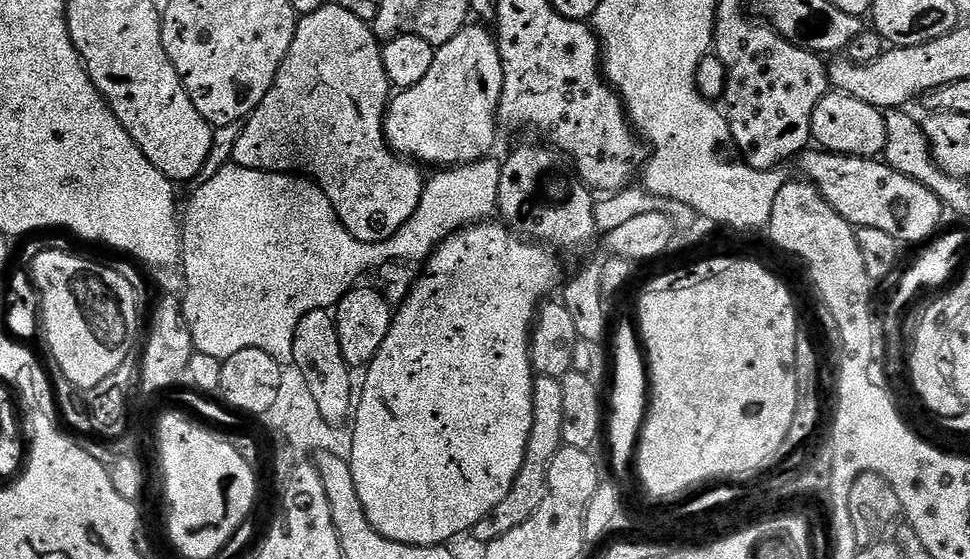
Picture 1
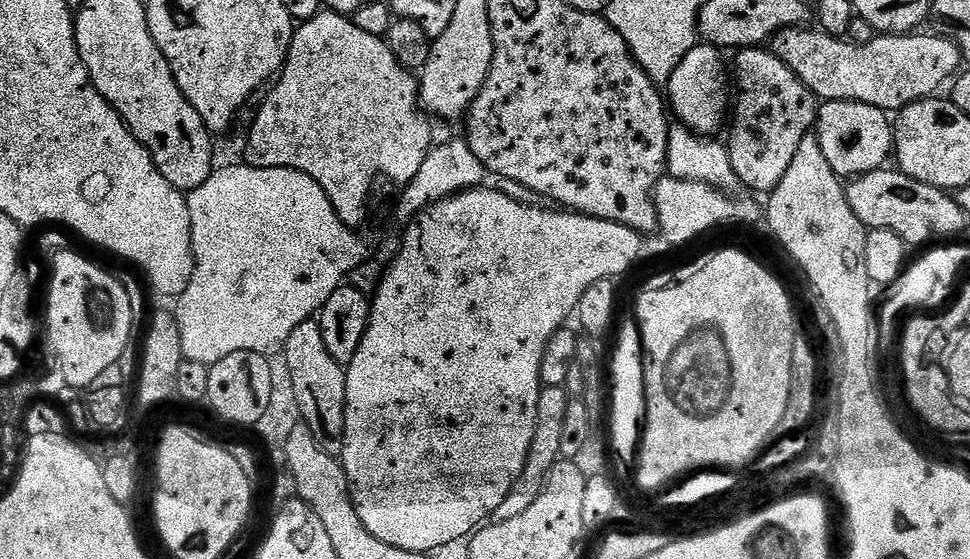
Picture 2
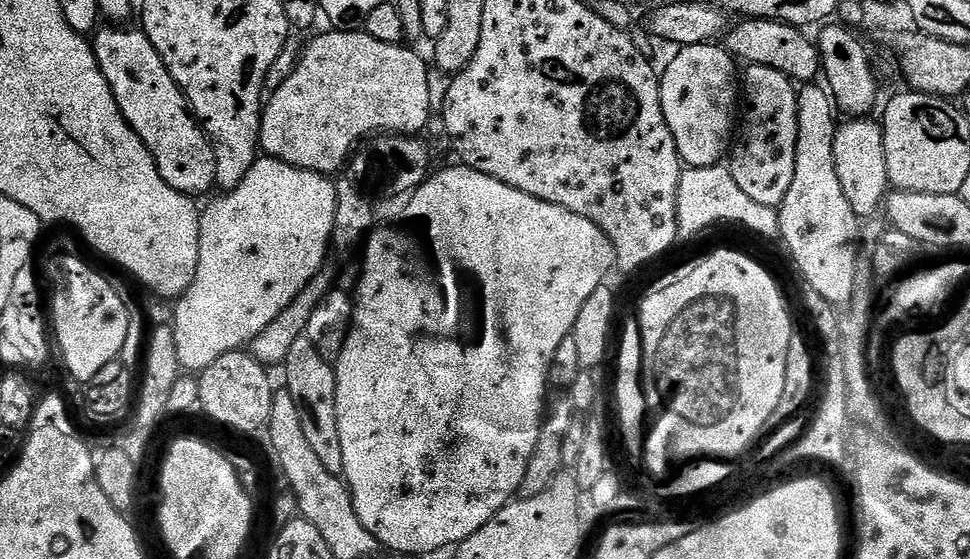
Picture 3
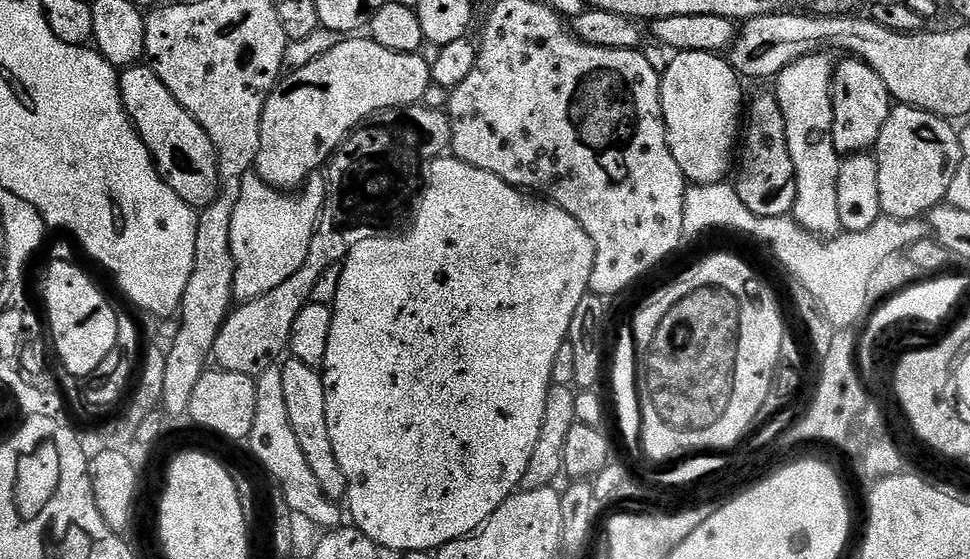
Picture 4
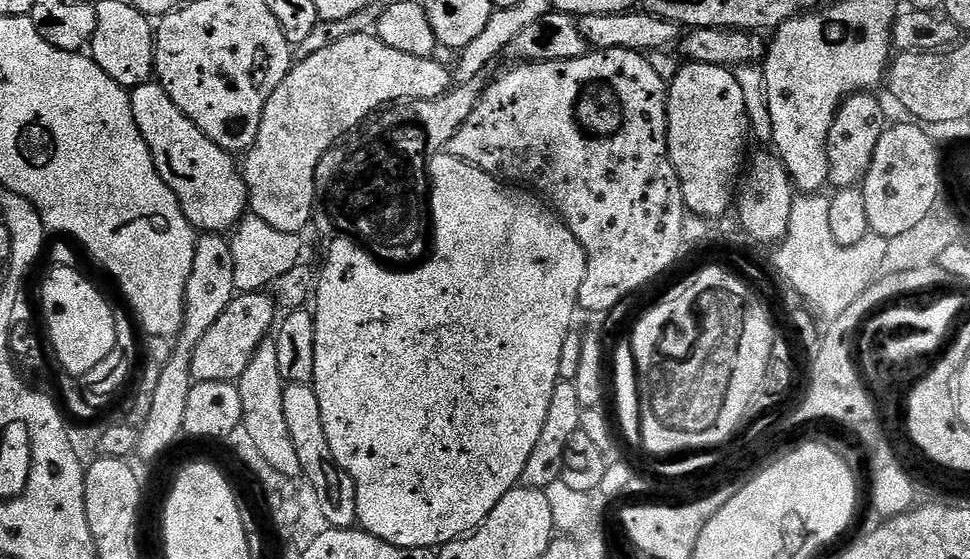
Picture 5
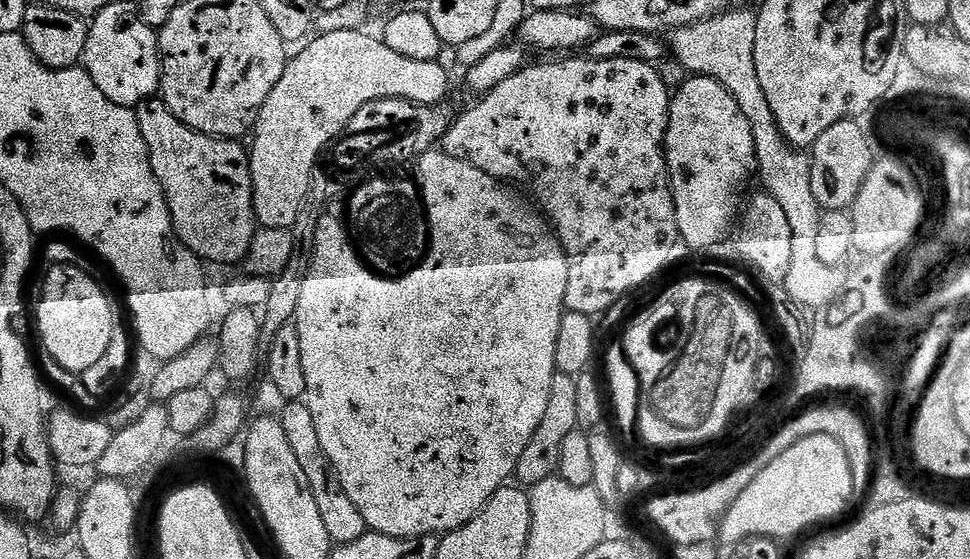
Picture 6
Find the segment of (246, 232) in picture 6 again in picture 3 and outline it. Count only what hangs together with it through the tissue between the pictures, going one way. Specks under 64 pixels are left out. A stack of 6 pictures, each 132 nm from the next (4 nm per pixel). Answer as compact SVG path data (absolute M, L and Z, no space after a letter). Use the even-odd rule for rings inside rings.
M104 26L95 33L90 47L98 58L98 66L110 82L110 90L118 102L118 110L128 125L142 138L146 150L158 166L158 174L174 190L193 198L203 192L213 191L216 182L216 159L204 129L200 127L184 91L174 82L166 62L154 50L150 38L142 30L136 32L132 26ZM108 27L108 28L104 28ZM104 28L104 29L103 29Z

